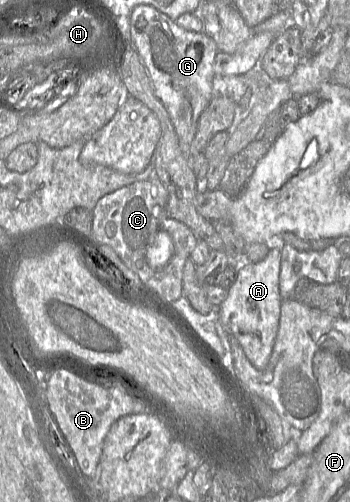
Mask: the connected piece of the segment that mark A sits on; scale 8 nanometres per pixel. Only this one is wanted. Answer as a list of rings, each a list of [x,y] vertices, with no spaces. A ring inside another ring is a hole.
[[[271,245],[266,258],[257,263],[242,262],[236,279],[227,290],[227,297],[218,307],[218,320],[225,331],[240,343],[246,357],[257,369],[267,366],[280,320],[282,298],[279,293],[281,250]]]

